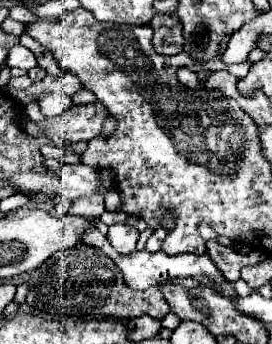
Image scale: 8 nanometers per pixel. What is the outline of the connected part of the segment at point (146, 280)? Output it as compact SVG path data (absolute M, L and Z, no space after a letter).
M91 228L83 234L83 242L89 246L95 246L99 250L103 250L123 272L125 284L133 290L145 290L149 286L161 286L171 278L195 278L201 286L211 286L215 292L221 292L223 296L229 296L233 302L237 296L235 288L231 282L227 282L223 278L223 274L219 274L219 268L211 262L211 258L207 258L207 254L179 254L179 256L167 256L165 252L149 252L149 250L135 250L135 254L117 254L117 250L109 244L107 236L103 236L97 228Z

